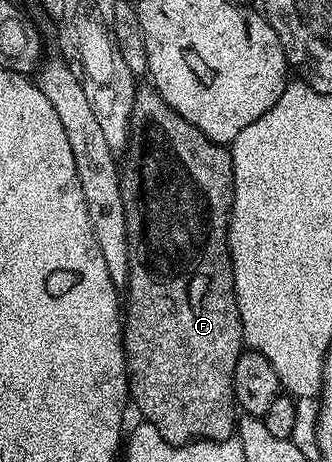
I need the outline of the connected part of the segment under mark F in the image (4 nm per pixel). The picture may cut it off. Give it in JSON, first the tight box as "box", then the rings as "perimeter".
{"box":[119,88,245,446],"perimeter":[[[154,88],[146,89],[140,89],[133,100],[131,139],[127,142],[119,175],[121,200],[125,200],[125,228],[129,244],[129,280],[125,287],[125,313],[121,318],[123,323],[123,353],[127,355],[129,398],[133,406],[136,406],[143,413],[140,415],[146,421],[151,422],[153,428],[157,428],[157,432],[161,432],[161,436],[170,446],[185,446],[188,442],[200,440],[220,442],[232,437],[237,430],[233,372],[237,368],[240,354],[245,349],[241,316],[233,288],[231,254],[227,251],[227,222],[231,219],[231,201],[233,200],[231,152],[226,145],[209,140],[198,128],[182,118],[176,110],[169,108],[169,104],[165,104],[165,100]]]}

